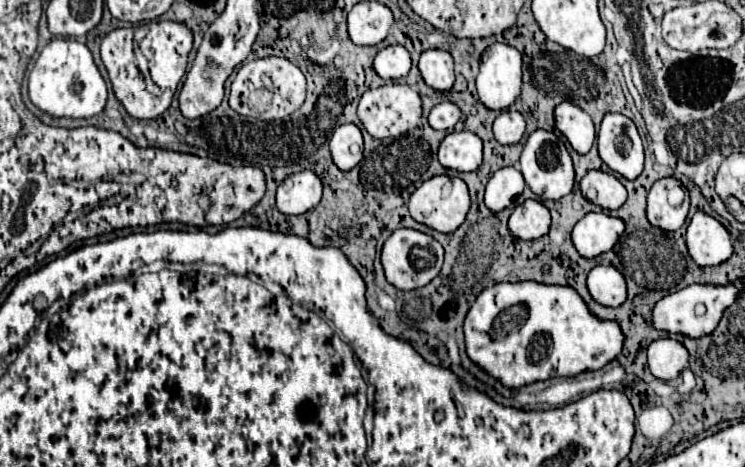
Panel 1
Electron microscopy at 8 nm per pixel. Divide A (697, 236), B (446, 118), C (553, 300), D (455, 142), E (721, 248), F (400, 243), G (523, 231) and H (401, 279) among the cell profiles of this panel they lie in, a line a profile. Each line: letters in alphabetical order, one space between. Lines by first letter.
A E
B
C
D
F H
G

